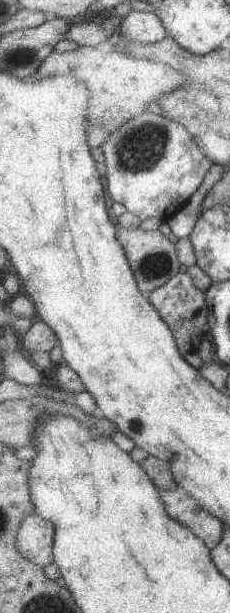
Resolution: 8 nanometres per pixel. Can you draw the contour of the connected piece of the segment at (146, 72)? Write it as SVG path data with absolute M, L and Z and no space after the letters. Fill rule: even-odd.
M102 43L97 47L79 45L75 50L64 52L54 51L34 74L36 80L50 78L50 76L70 76L76 82L88 86L90 100L88 100L88 142L92 148L102 146L112 134L132 116L146 110L150 102L154 102L164 92L170 92L178 86L188 84L188 76L173 66L148 58L138 58L120 52L118 46Z

